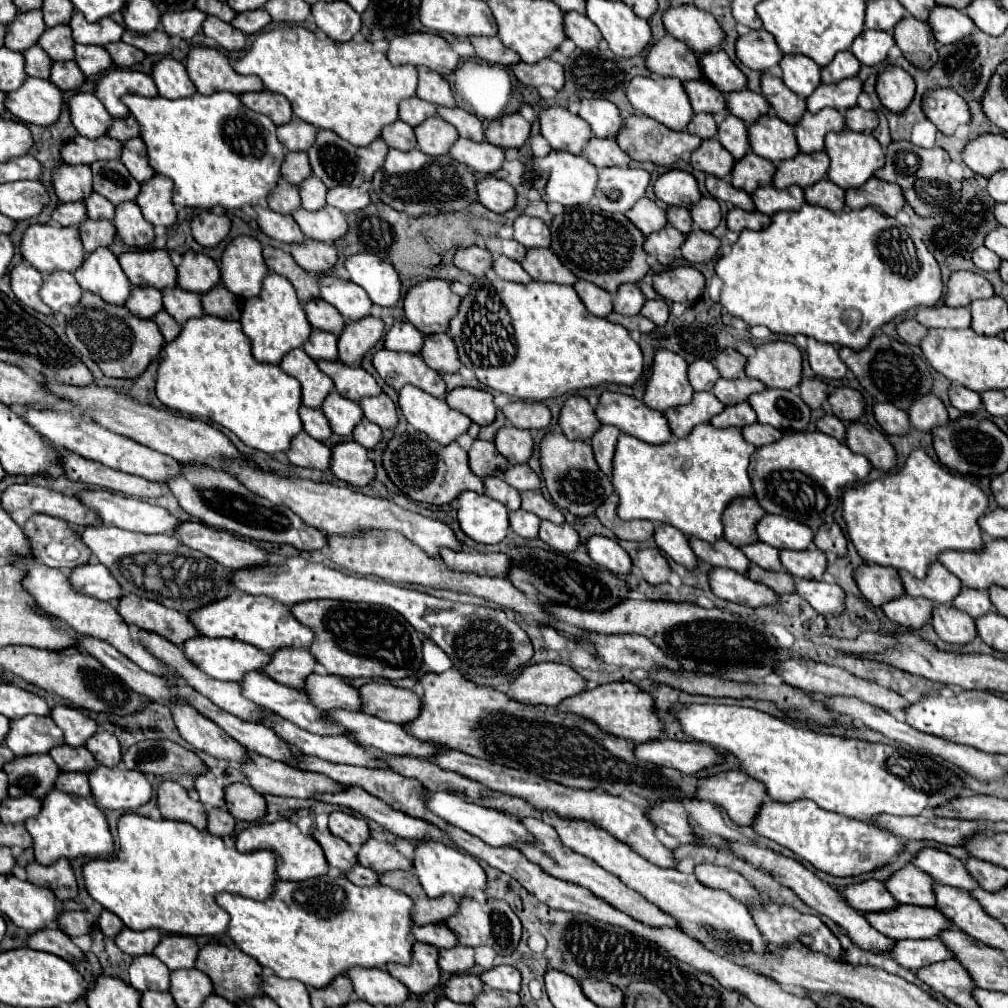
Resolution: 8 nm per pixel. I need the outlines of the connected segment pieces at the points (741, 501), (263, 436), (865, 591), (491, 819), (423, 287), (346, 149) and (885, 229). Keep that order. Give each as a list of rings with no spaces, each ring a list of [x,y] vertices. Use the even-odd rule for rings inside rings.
[[[736,497],[728,507],[724,509],[722,515],[722,525],[724,525],[724,539],[730,541],[732,545],[750,545],[756,543],[756,521],[764,517],[764,509],[758,505],[756,497]]]
[[[212,315],[188,319],[182,325],[180,335],[174,341],[164,343],[162,347],[162,357],[156,373],[156,395],[166,407],[220,423],[222,427],[230,429],[244,445],[264,453],[286,451],[290,439],[302,431],[302,421],[298,415],[298,407],[302,405],[300,383],[294,377],[286,375],[278,365],[256,361],[252,357],[250,339],[242,333],[238,321],[228,321]]]
[[[862,563],[854,571],[854,581],[856,581],[860,593],[874,607],[880,607],[888,599],[896,599],[896,597],[904,595],[904,587],[902,587],[902,581],[898,577],[898,571],[892,567]]]
[[[432,793],[430,799],[426,801],[426,805],[432,813],[442,817],[450,825],[460,827],[460,829],[464,829],[466,833],[470,833],[474,837],[480,837],[484,843],[488,843],[492,847],[518,847],[520,843],[532,843],[534,841],[532,833],[516,817],[510,817],[510,815],[504,815],[500,811],[464,801],[462,797],[458,797],[454,793]]]
[[[428,279],[414,285],[404,297],[406,319],[424,335],[446,333],[452,313],[456,313],[460,297],[440,279]]]
[[[320,129],[316,133],[314,145],[312,145],[312,149],[308,149],[312,175],[322,179],[326,187],[336,187],[336,185],[360,187],[364,181],[372,179],[374,171],[380,169],[380,165],[384,163],[386,153],[388,153],[388,145],[384,145],[382,139],[372,141],[368,147],[354,147],[348,141],[340,139],[336,133],[326,131],[326,129]]]
[[[804,203],[798,211],[780,211],[772,217],[772,223],[766,229],[762,229],[762,231],[744,229],[738,235],[738,241],[732,245],[732,251],[728,255],[722,255],[716,261],[716,275],[724,283],[722,297],[720,297],[722,307],[726,307],[728,313],[732,313],[734,317],[744,319],[746,325],[750,325],[750,327],[766,325],[770,331],[780,333],[780,335],[802,333],[806,337],[814,337],[816,341],[832,343],[832,345],[846,345],[846,347],[856,349],[856,351],[860,351],[864,347],[864,343],[870,341],[870,337],[876,329],[880,329],[884,323],[892,321],[894,317],[906,313],[908,309],[912,309],[912,307],[934,307],[942,299],[942,289],[944,289],[942,279],[940,279],[940,267],[938,267],[936,259],[932,257],[932,253],[926,249],[924,241],[920,237],[916,237],[914,229],[900,225],[894,217],[888,217],[886,213],[880,213],[880,209],[870,207],[870,205],[864,209],[858,209],[858,211],[844,209],[840,213],[834,213],[826,207]]]

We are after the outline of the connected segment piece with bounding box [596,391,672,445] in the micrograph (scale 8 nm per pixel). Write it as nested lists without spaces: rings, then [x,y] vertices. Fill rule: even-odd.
[[[610,391],[602,393],[596,405],[596,417],[606,425],[614,425],[620,431],[652,445],[662,445],[672,437],[666,417],[630,395]]]

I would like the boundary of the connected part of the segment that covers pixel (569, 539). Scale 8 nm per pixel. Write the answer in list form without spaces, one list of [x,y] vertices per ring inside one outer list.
[[[542,521],[538,537],[558,551],[574,551],[580,543],[578,533],[568,523],[556,525],[552,521]]]

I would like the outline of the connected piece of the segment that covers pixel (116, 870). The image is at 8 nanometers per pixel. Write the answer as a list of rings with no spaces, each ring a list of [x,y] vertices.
[[[124,813],[118,819],[118,849],[112,857],[98,857],[82,865],[84,887],[94,901],[98,901],[104,909],[112,911],[122,919],[122,923],[130,929],[160,929],[164,933],[178,935],[220,935],[226,933],[226,925],[230,921],[228,913],[220,909],[214,901],[214,895],[220,891],[244,895],[250,899],[264,901],[272,895],[272,885],[276,883],[276,867],[272,861],[272,853],[268,851],[252,851],[240,853],[234,847],[226,847],[226,843],[210,835],[206,831],[198,831],[190,823],[160,819],[154,821],[150,817],[142,817],[138,813]]]

